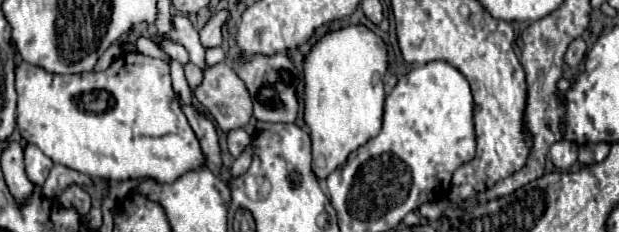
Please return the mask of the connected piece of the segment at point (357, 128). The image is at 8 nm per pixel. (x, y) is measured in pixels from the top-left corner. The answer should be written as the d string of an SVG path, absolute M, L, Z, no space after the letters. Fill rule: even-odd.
M363 25L327 33L305 57L305 123L313 141L313 173L325 181L339 169L351 151L365 145L381 131L383 75L387 51L383 41Z

